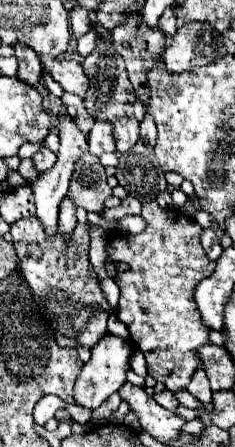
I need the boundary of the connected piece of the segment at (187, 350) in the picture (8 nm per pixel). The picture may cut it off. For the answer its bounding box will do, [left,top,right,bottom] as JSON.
[108,200,214,392]

